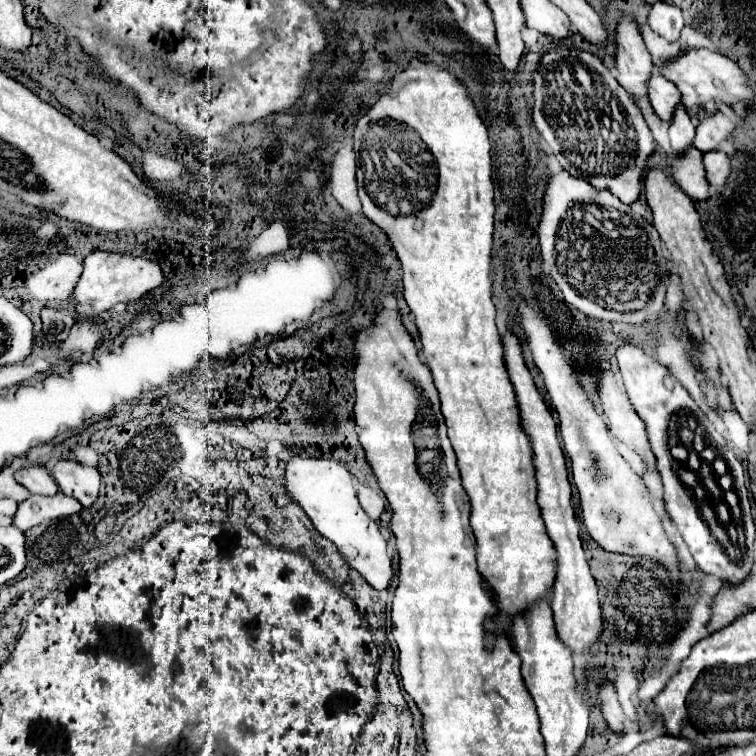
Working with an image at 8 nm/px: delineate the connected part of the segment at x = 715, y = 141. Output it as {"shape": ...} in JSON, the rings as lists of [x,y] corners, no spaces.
{"shape":[[[717,112],[713,116],[705,116],[697,126],[695,148],[703,154],[711,150],[719,150],[719,146],[733,136],[733,130],[735,124],[725,114]]]}

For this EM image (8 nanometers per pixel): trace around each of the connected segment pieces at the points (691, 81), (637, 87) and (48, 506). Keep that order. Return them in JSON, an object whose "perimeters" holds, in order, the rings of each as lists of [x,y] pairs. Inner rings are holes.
{"perimeters":[[[[709,48],[689,50],[687,54],[681,54],[679,58],[665,62],[663,74],[683,92],[683,106],[691,118],[697,118],[705,110],[707,102],[723,102],[727,106],[755,104],[755,94],[749,88],[745,72],[731,58]]],[[[623,16],[619,22],[615,42],[615,76],[639,106],[639,102],[647,96],[647,82],[653,74],[653,60],[641,38],[639,26],[631,20],[631,16]]],[[[55,494],[53,498],[43,498],[43,496],[29,496],[25,502],[19,504],[13,524],[21,530],[27,532],[29,528],[47,522],[47,520],[63,520],[69,518],[71,514],[77,514],[83,506],[75,498],[67,498],[63,494]]]]}

